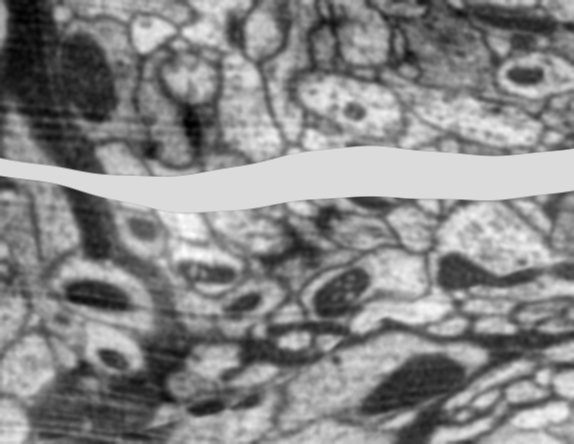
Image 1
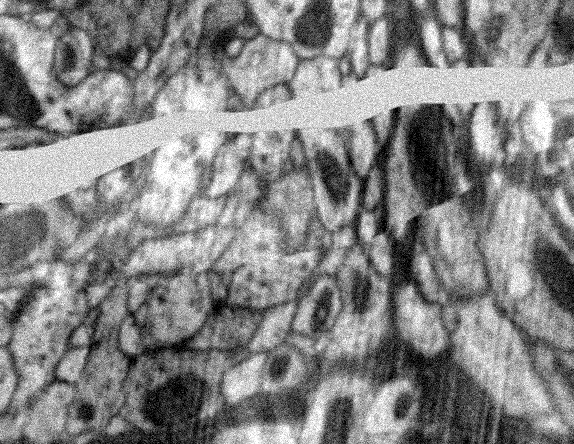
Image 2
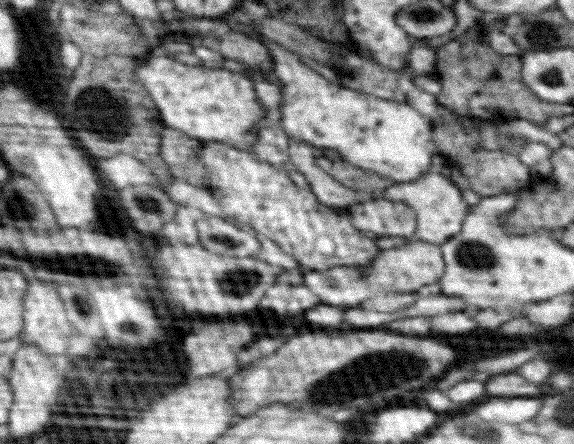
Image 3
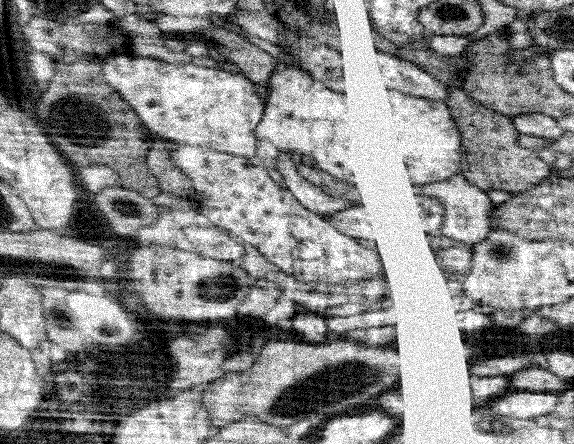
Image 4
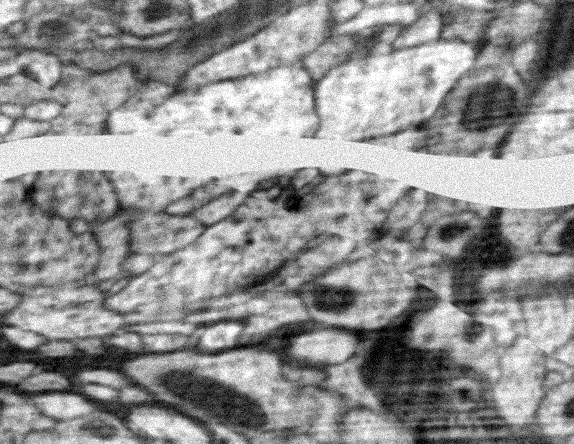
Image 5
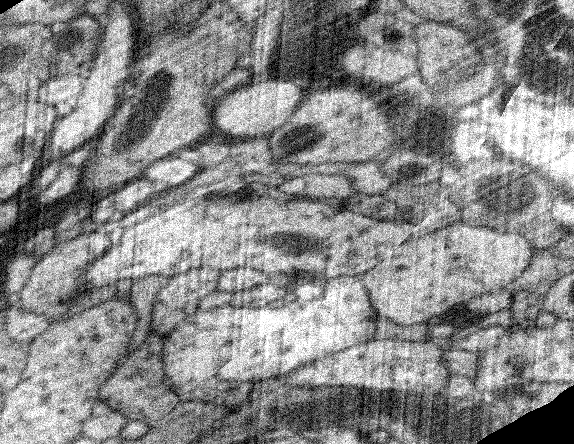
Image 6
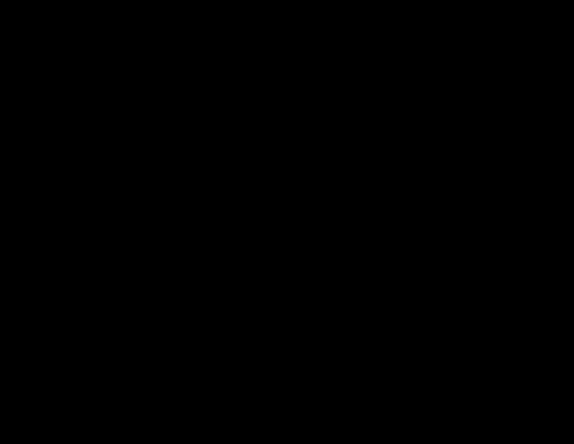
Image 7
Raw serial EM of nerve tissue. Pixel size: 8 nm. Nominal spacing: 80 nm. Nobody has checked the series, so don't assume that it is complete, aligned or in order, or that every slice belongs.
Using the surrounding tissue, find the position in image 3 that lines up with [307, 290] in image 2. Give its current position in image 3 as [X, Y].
[242, 224]

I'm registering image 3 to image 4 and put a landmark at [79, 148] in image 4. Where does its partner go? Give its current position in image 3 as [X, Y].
[100, 144]

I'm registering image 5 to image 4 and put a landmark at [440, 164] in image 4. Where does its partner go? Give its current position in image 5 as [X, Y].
[139, 181]

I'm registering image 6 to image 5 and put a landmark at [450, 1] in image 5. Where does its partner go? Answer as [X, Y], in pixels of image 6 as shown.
[536, 308]

